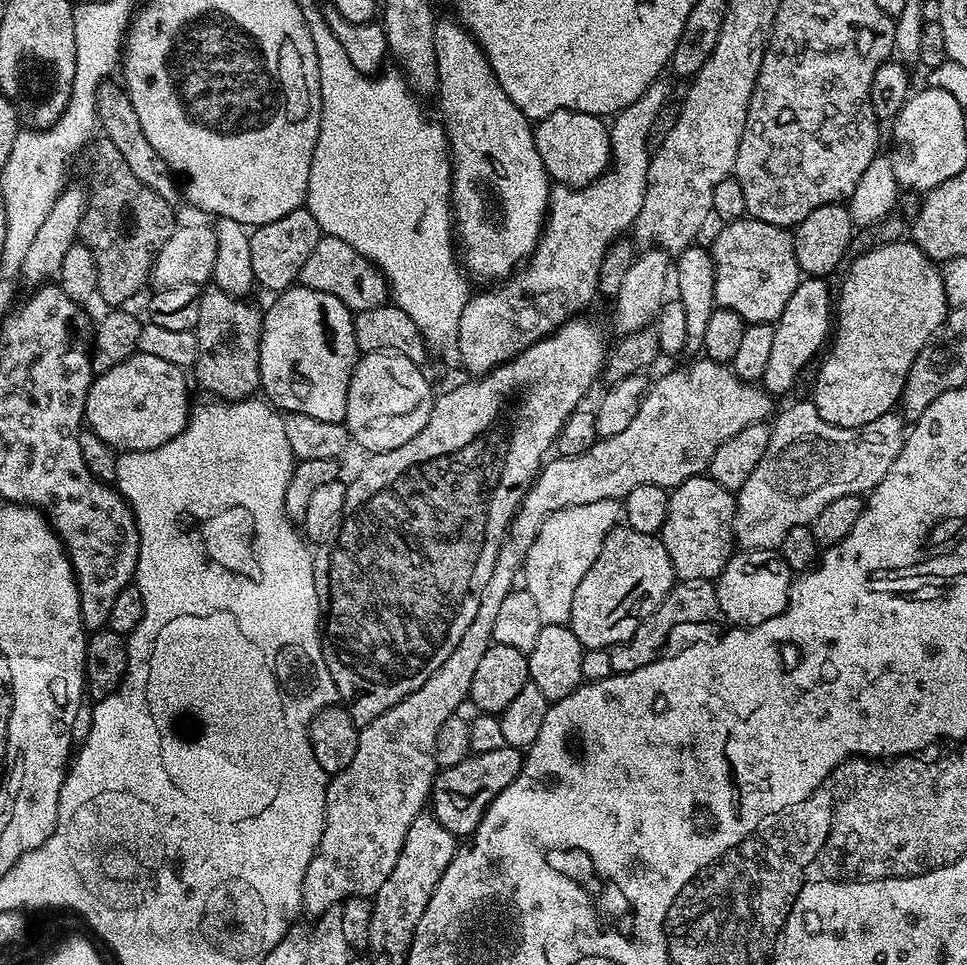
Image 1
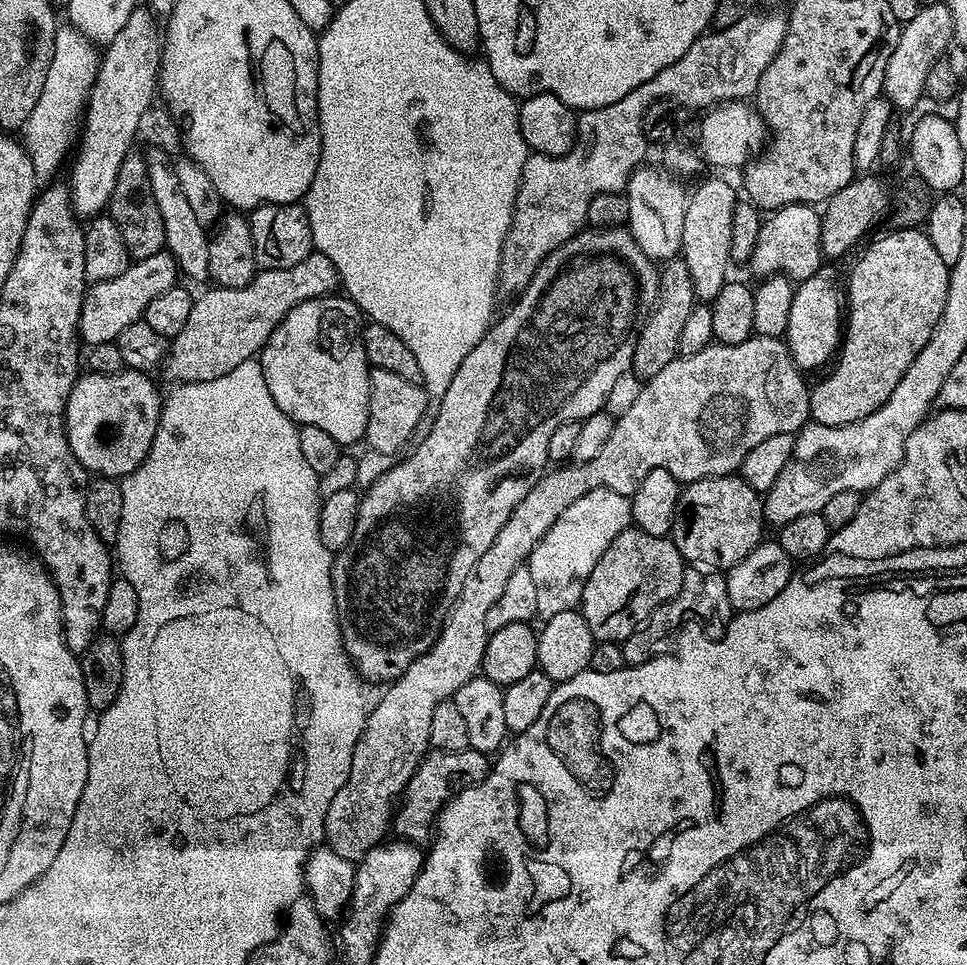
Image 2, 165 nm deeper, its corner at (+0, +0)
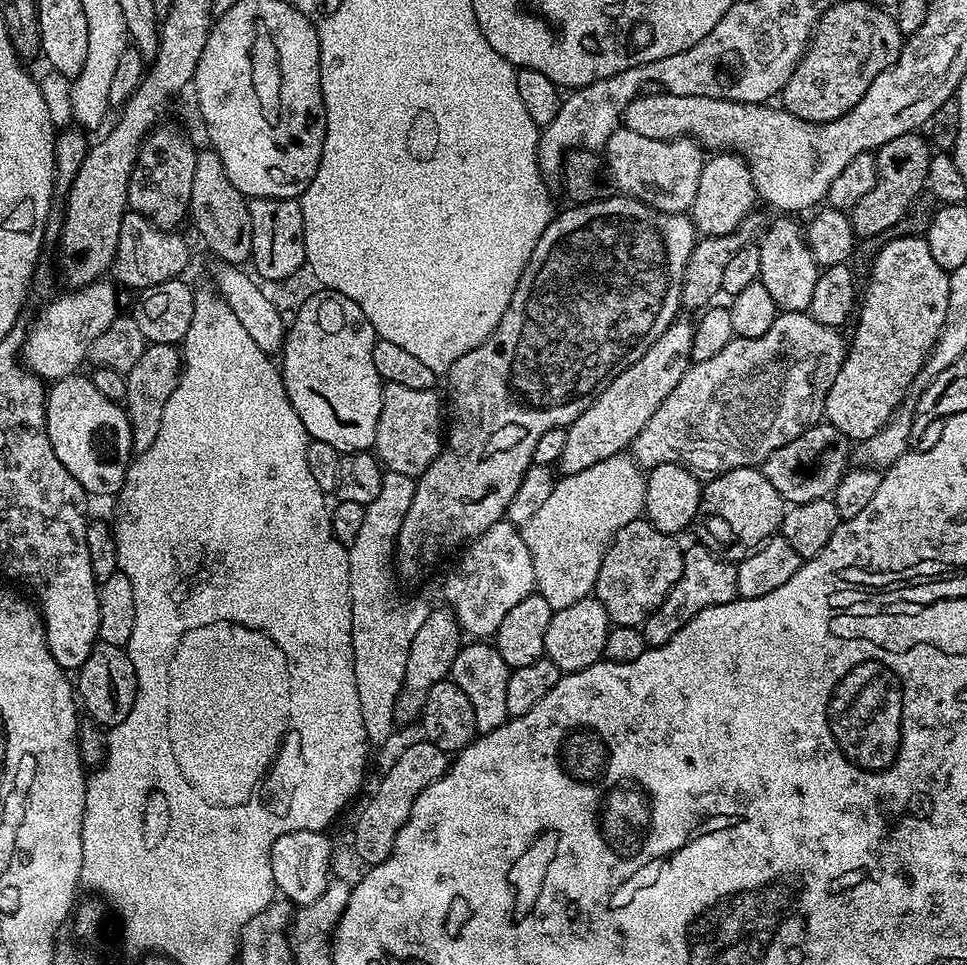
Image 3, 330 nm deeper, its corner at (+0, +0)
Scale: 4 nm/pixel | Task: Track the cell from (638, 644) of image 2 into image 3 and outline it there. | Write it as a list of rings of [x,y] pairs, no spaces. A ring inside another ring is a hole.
[[[692,542],[692,545],[684,548],[682,578],[678,578],[678,582],[674,582],[674,586],[662,602],[662,606],[658,606],[658,610],[654,610],[654,614],[650,614],[642,625],[648,647],[657,648],[670,642],[670,638],[674,638],[674,634],[678,634],[678,630],[682,630],[682,626],[686,626],[686,622],[690,622],[690,618],[694,618],[694,614],[698,614],[710,606],[722,606],[737,597],[736,564],[729,562],[723,556],[716,555],[699,542]]]

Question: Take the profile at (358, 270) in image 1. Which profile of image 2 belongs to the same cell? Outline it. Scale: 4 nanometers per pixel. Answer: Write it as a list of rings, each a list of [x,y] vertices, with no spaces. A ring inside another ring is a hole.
[[[315,250],[294,266],[257,271],[256,277],[241,288],[209,287],[209,292],[193,299],[186,326],[171,337],[162,373],[166,379],[180,384],[222,378],[222,374],[230,374],[234,366],[253,359],[294,306],[319,296],[331,296],[337,288],[336,267],[326,254]]]

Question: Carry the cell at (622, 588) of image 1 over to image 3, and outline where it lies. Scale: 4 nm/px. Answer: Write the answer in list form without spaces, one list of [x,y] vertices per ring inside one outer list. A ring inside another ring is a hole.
[[[648,519],[626,522],[608,545],[598,570],[595,599],[602,602],[613,625],[640,626],[670,594],[674,582],[682,578],[684,548],[675,535],[655,528]]]

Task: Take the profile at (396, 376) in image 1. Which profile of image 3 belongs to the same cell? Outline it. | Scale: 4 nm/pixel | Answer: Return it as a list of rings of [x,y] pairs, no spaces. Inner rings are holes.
[[[384,384],[374,452],[387,471],[418,478],[440,453],[442,424],[440,428],[440,400],[436,394],[431,388],[410,390],[410,386]]]

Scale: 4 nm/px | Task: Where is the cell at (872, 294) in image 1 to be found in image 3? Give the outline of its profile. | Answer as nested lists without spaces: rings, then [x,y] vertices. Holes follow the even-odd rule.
[[[899,236],[880,247],[880,253],[867,273],[868,293],[865,296],[863,293],[858,308],[860,321],[856,324],[856,333],[852,340],[850,336],[842,370],[838,370],[838,378],[834,378],[830,394],[826,394],[823,419],[842,430],[849,441],[863,442],[878,434],[878,430],[882,430],[888,419],[905,403],[908,387],[911,389],[915,385],[916,376],[924,368],[936,344],[942,322],[946,322],[946,306],[950,302],[949,275],[942,266],[938,266],[938,262],[934,262],[924,236]]]

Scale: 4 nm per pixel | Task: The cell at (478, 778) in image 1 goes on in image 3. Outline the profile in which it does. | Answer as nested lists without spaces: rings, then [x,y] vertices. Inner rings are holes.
[[[417,738],[413,744],[406,745],[397,754],[396,761],[385,770],[384,777],[380,780],[380,785],[373,790],[372,797],[365,802],[364,809],[357,814],[356,825],[352,828],[352,844],[356,847],[357,858],[364,863],[364,866],[381,864],[386,862],[386,858],[390,858],[398,830],[402,830],[406,818],[410,818],[410,810],[414,806],[418,794],[422,794],[422,790],[426,790],[426,786],[438,782],[438,778],[442,778],[442,774],[448,771],[449,767],[449,753],[438,750],[438,746],[434,746],[429,740],[423,738]]]

